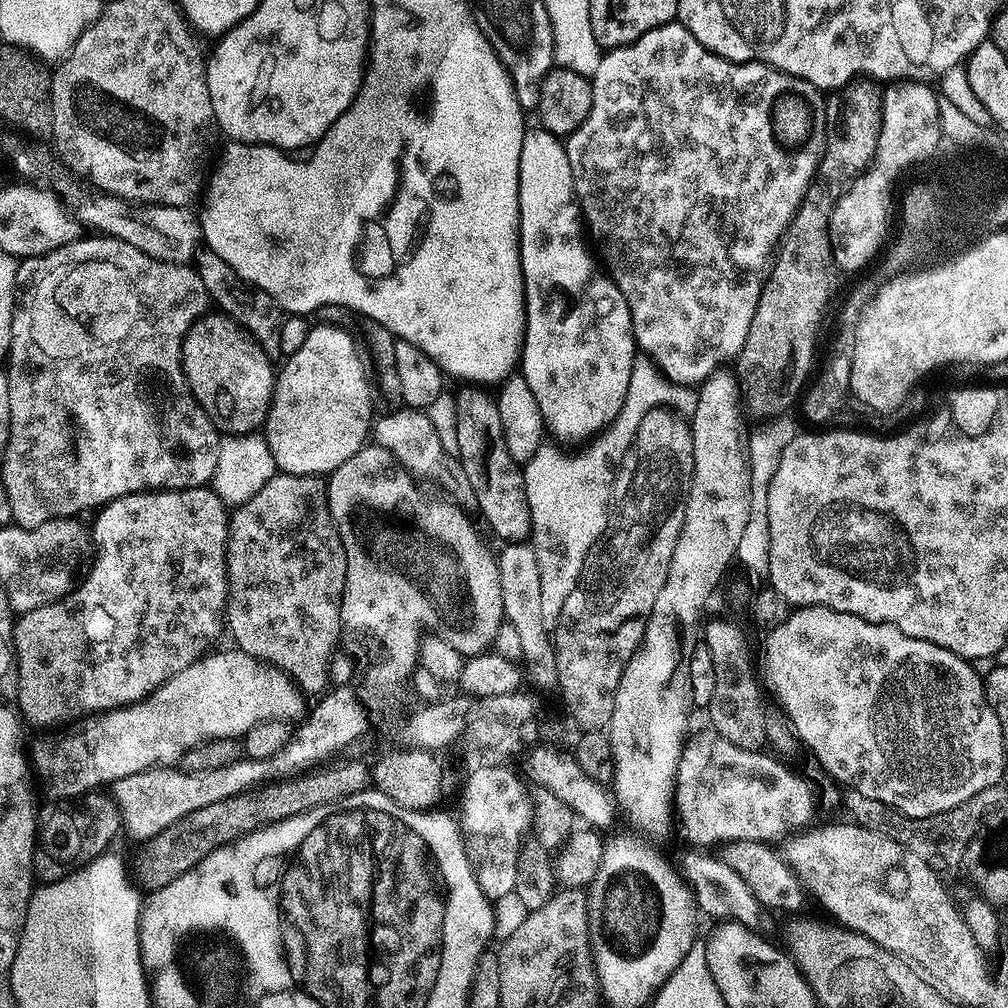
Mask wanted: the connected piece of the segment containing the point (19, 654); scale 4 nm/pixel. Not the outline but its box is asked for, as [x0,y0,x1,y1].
[12,486,230,728]

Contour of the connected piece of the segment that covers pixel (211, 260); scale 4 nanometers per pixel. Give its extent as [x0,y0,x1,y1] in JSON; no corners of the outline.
[198,251,285,358]

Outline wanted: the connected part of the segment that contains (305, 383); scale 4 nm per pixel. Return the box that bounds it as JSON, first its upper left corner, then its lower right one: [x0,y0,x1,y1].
[262,322,374,477]

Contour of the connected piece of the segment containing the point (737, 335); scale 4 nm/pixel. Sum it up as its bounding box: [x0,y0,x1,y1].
[566,22,828,386]

